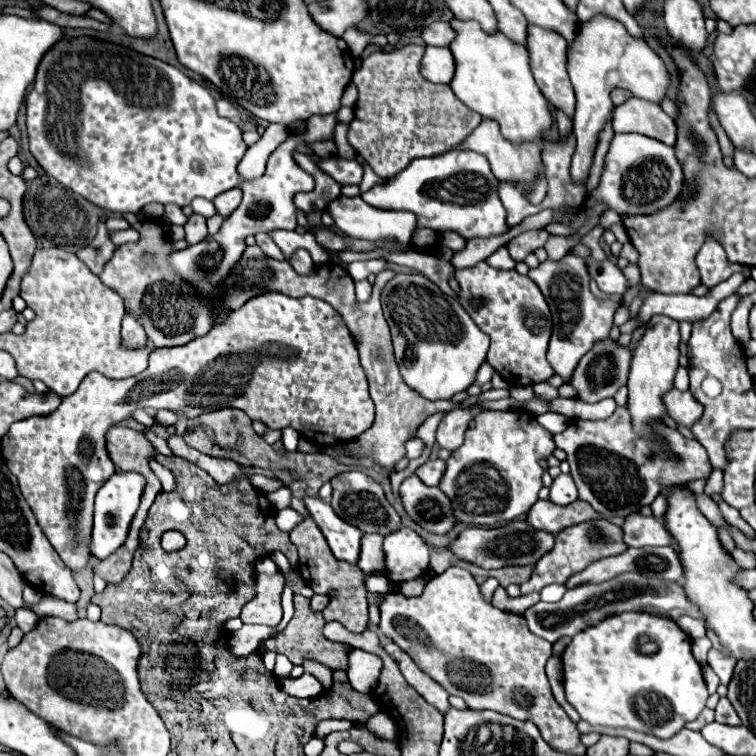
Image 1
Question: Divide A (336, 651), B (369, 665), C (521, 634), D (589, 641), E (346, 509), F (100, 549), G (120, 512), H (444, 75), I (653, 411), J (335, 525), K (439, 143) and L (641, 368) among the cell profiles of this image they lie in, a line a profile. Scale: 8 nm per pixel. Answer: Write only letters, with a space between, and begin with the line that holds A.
A
B
C
D
E
F G
H
I L
J
K

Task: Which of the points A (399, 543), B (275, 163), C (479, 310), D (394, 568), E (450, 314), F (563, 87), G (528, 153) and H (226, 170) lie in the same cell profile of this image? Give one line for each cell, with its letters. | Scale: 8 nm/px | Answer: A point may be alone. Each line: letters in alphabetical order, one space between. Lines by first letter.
A D
B
C
E
F
G
H

